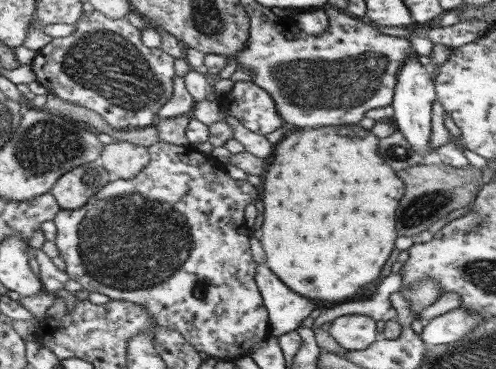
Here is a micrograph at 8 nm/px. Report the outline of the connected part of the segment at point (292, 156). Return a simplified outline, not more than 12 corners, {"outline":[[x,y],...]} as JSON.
{"outline":[[358,125],[261,183],[264,262],[318,307],[376,280],[403,186]]}

